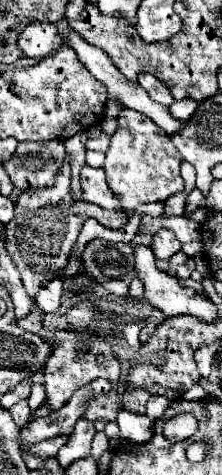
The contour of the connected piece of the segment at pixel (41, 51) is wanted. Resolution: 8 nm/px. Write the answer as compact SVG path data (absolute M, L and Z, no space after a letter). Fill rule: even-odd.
M28 24L18 36L18 48L24 56L44 58L62 46L62 34L56 24Z

